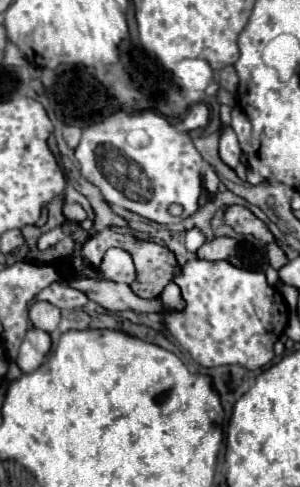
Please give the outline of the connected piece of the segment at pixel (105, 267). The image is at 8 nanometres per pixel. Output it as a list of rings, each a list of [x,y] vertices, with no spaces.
[[[109,248],[99,266],[91,266],[83,262],[83,274],[87,278],[131,284],[135,280],[135,264],[129,252],[121,248]]]

